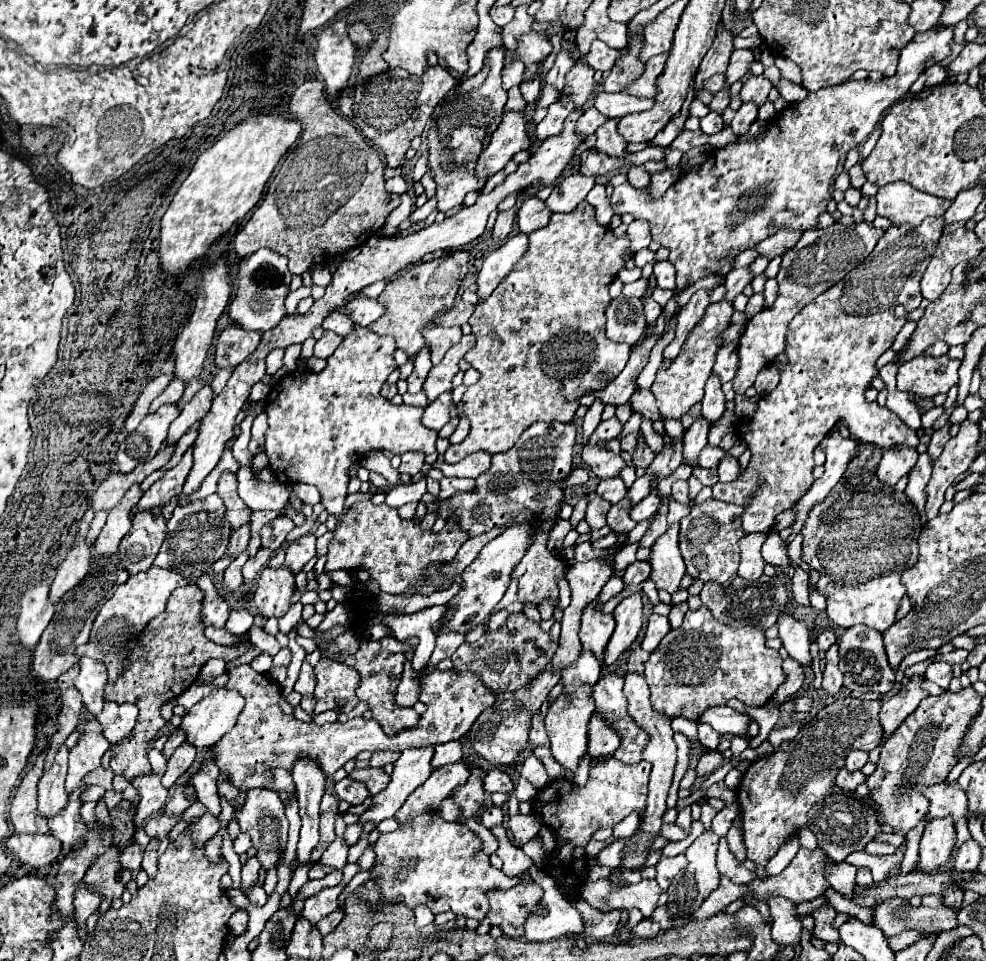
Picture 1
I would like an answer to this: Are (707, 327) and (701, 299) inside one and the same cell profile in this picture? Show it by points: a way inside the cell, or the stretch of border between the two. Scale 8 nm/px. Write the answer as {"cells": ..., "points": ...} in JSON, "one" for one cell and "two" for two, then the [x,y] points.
{"cells":"two","points":[[662,367],[668,368],[670,362],[673,362],[678,357],[689,333],[701,321],[707,307],[712,303]]}

